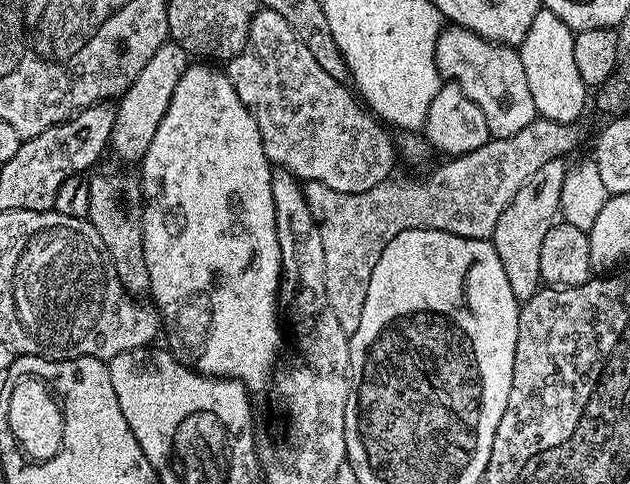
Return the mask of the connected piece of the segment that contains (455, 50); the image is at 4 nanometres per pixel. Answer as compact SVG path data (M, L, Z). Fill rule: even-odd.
M451 24L439 34L435 63L444 79L457 82L461 92L481 108L491 138L513 136L536 118L533 96L525 81L525 67L516 47L490 42L463 26Z

